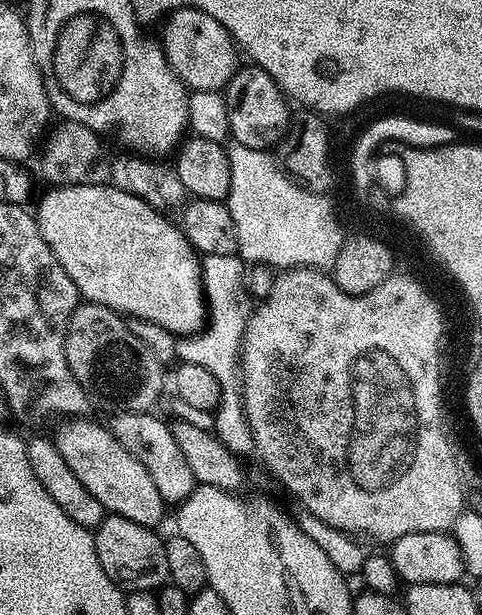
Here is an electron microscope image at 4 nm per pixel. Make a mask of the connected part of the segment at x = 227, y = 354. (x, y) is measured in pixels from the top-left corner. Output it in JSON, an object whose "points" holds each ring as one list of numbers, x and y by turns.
{"points":[[238,254,228,256,205,256,201,259,202,266,202,291,206,294,206,325,197,334,182,336,175,341,174,353,178,362,191,362,200,364,200,368,208,368,212,376,216,376,220,397,218,409,213,411,214,435,237,456,255,453,254,441,252,440,252,428,246,419,242,392,240,389,240,363,242,360,242,337,246,331,246,324,252,313,252,301,250,302,250,290,246,287,247,263]]}

